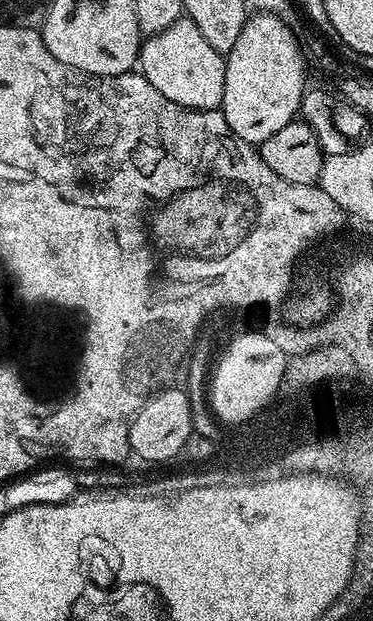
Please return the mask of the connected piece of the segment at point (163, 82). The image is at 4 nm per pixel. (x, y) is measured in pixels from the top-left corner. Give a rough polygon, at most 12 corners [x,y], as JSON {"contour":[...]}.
{"contour":[[189,19],[139,45],[150,84],[181,106],[223,103],[224,53]]}

